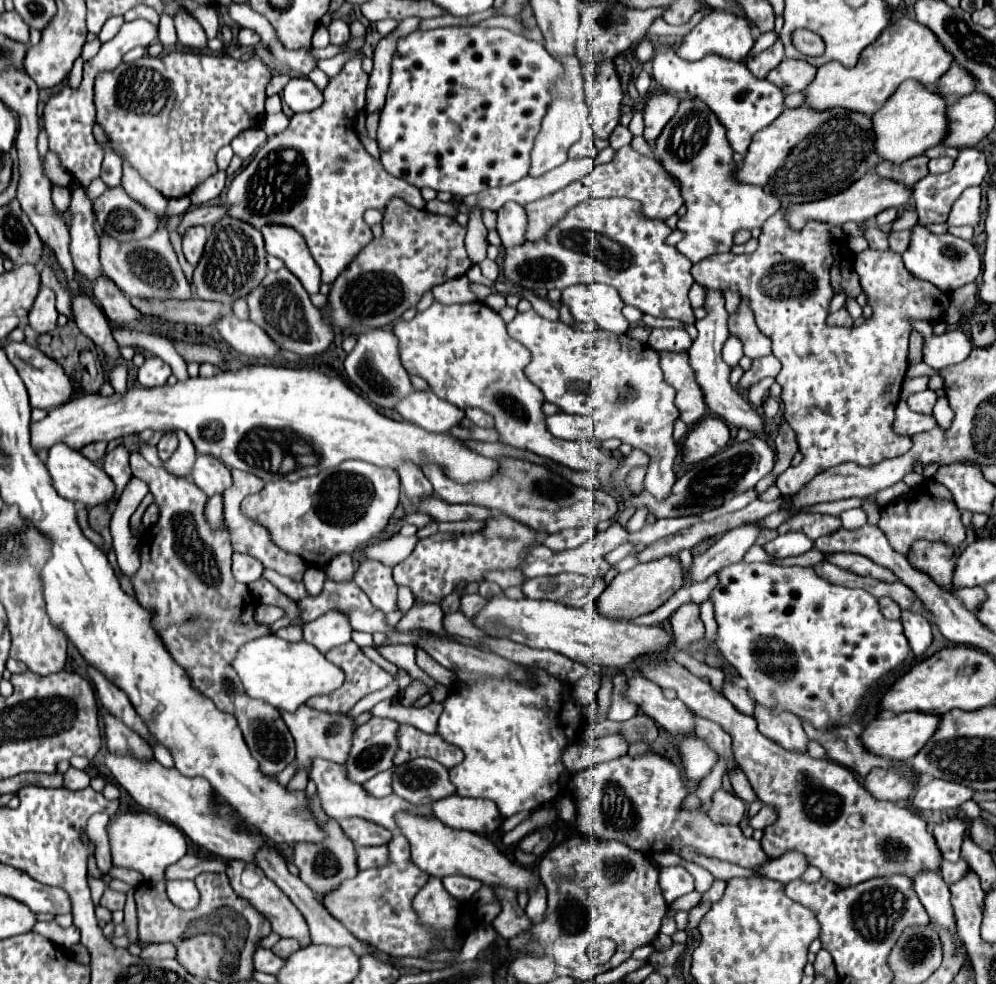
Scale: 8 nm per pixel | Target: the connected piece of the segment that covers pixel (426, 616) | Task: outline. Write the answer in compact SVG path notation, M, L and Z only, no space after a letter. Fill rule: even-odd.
M414 603L412 609L400 619L398 627L402 631L414 631L414 629L428 629L430 633L436 635L446 635L444 627L442 627L442 609L438 603L428 603L428 607L424 607L424 603Z

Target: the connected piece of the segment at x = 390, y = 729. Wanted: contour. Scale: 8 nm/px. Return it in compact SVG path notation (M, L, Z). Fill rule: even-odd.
M372 717L366 725L356 729L348 761L344 763L348 779L364 783L374 775L392 769L392 757L398 749L396 729L396 721L380 717Z

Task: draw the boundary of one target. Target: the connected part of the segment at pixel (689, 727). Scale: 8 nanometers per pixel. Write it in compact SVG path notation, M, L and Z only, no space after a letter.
M632 675L628 677L626 685L628 685L624 691L626 699L636 703L642 709L642 713L656 719L658 725L662 725L674 735L684 735L694 731L692 711L678 699L668 701L656 683L648 681L642 675Z

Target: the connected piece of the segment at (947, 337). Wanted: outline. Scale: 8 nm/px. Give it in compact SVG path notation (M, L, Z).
M926 321L912 322L914 329L926 337L924 341L924 363L932 369L944 369L948 365L956 365L968 357L972 351L972 341L964 331L946 331L942 335L932 335L932 325Z

